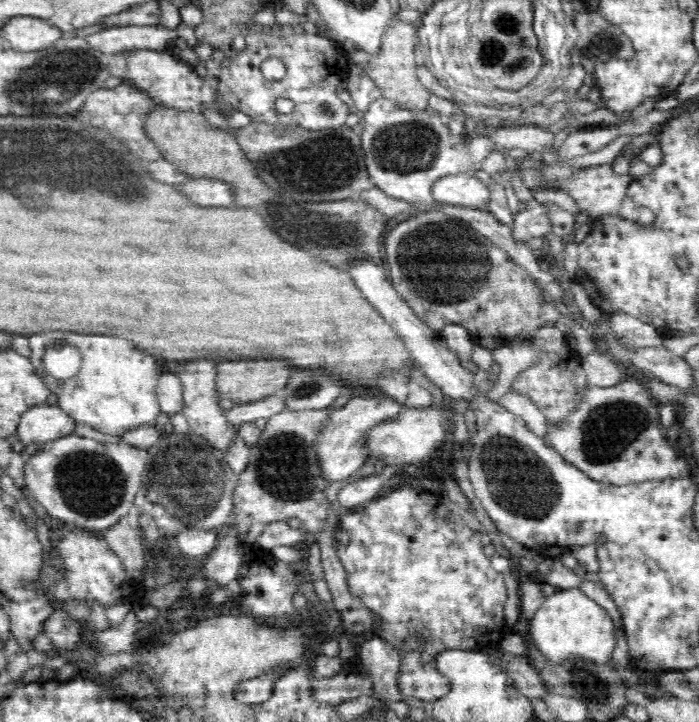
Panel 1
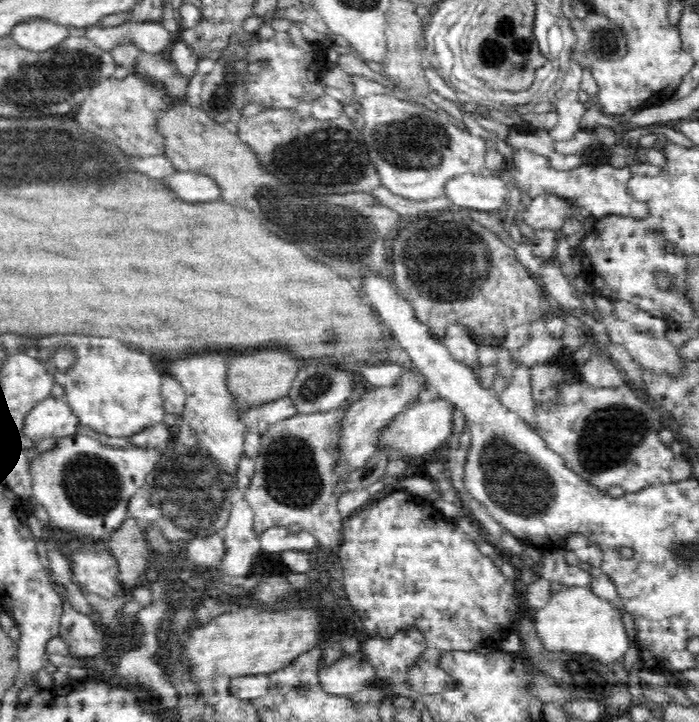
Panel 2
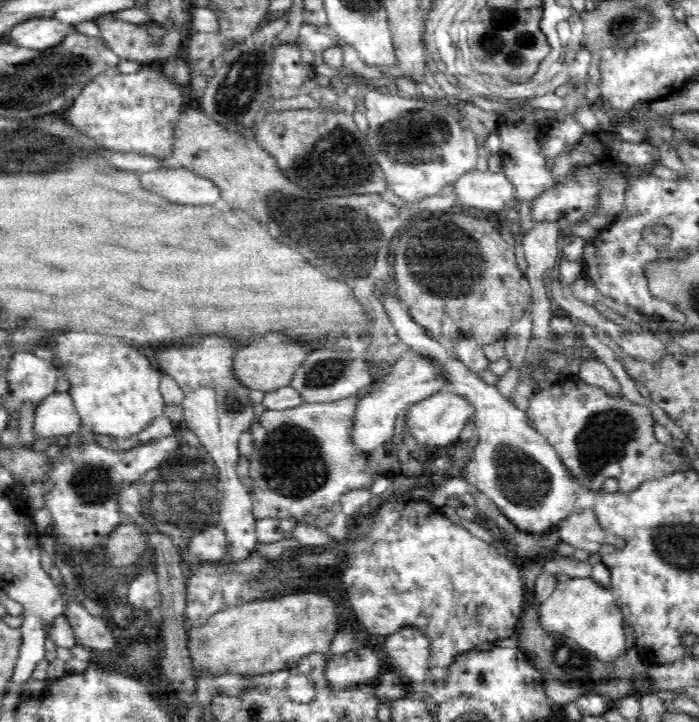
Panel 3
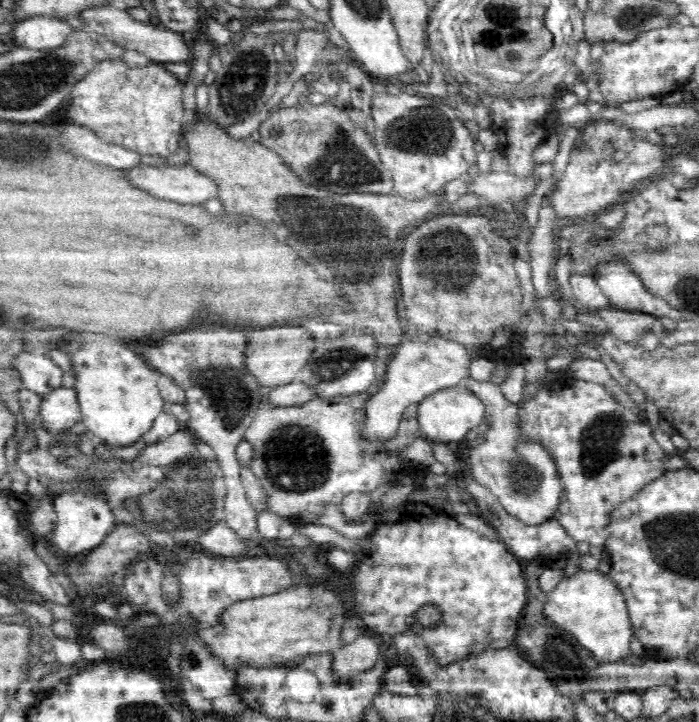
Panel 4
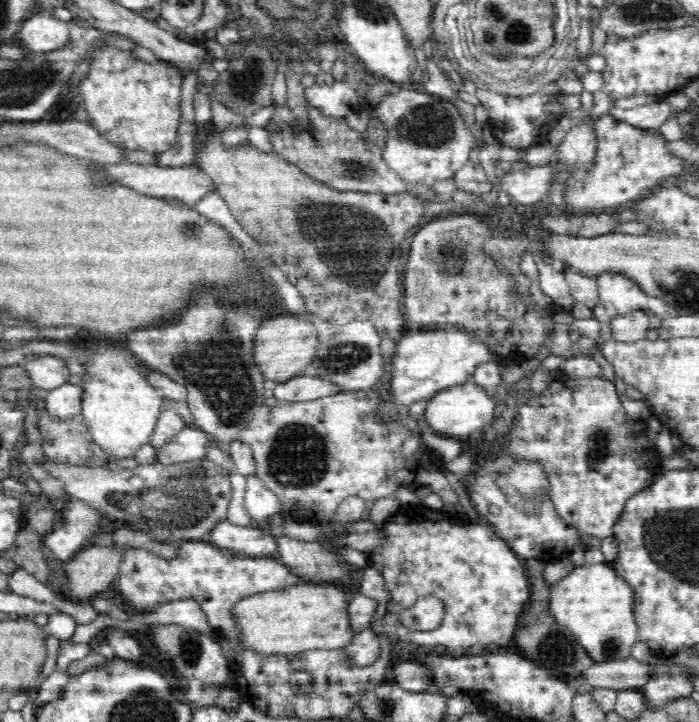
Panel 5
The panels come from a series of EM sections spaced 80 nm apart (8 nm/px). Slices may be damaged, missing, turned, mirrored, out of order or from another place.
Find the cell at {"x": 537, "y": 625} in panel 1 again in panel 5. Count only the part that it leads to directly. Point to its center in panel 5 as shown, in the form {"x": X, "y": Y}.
{"x": 597, "y": 606}

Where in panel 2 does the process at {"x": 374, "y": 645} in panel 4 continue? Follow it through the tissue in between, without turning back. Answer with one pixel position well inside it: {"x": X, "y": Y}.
{"x": 352, "y": 673}

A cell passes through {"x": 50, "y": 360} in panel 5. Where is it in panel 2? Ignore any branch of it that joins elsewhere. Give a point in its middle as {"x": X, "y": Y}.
{"x": 23, "y": 384}

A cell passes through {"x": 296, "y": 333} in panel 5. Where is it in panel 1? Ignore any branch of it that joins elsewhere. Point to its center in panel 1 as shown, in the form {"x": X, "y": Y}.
{"x": 244, "y": 382}

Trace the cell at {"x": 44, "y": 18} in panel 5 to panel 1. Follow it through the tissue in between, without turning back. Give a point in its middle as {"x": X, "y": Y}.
{"x": 25, "y": 34}

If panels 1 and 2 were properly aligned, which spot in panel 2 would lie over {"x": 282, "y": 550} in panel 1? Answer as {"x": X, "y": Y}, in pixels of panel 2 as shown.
{"x": 285, "y": 554}

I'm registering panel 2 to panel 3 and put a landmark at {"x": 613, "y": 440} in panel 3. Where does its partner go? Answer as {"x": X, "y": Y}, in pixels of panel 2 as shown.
{"x": 615, "y": 444}

